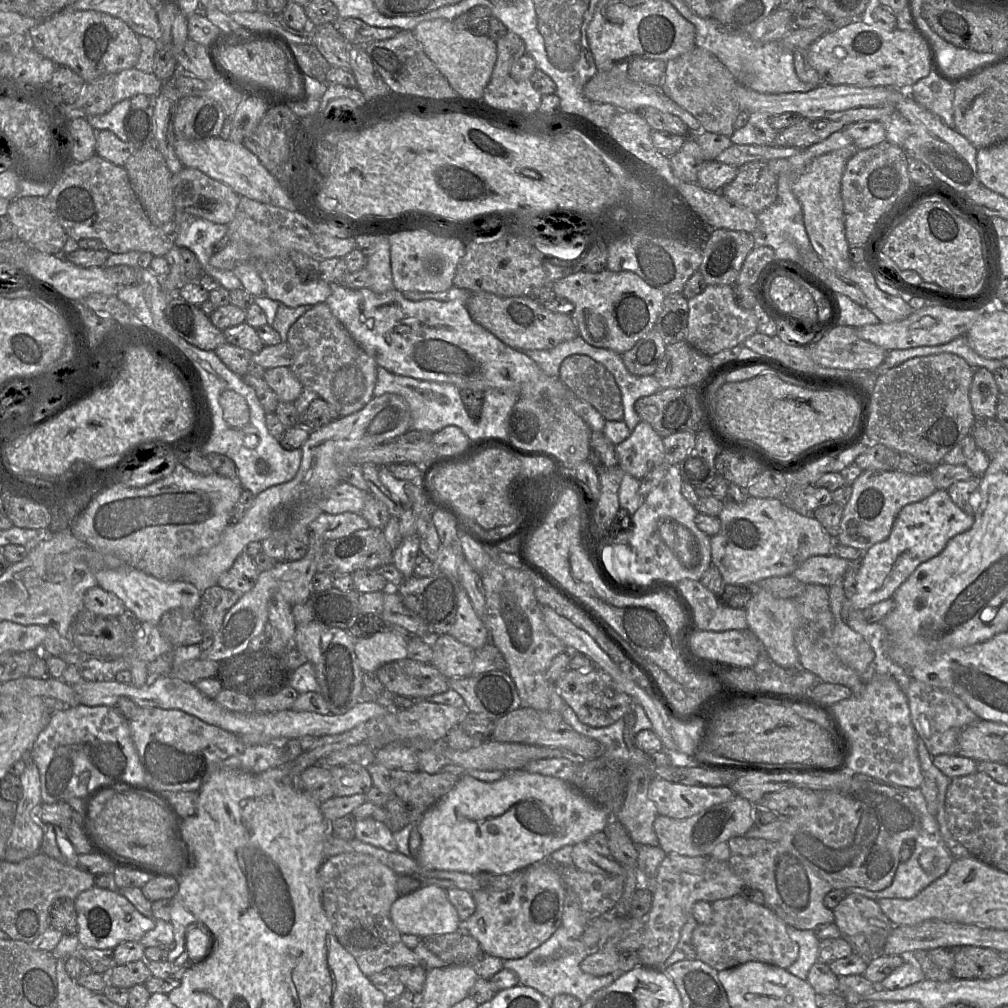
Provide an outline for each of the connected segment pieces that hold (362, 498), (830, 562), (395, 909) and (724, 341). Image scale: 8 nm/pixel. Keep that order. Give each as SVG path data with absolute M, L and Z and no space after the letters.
M340 482L329 495L320 502L323 513L341 514L352 512L360 514L365 504L368 491L362 491L346 482Z
M838 555L813 556L804 561L792 576L805 584L830 587L839 578L844 578L850 563Z
M423 885L410 894L399 896L391 906L390 917L401 934L420 938L452 933L460 927L458 912L449 901L447 890L436 885Z
M707 285L704 291L688 300L688 308L686 341L708 356L736 345L743 345L749 336L757 332L754 310L737 304L732 285Z

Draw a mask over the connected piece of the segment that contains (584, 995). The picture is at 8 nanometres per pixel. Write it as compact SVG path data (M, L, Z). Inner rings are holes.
M563 926L545 942L533 949L526 956L503 961L503 968L511 970L518 976L519 984L531 987L551 1001L559 994L569 994L576 997L582 1004L596 991L610 985L621 973L613 972L608 975L594 976L584 973L580 963L590 953L581 939L571 939Z

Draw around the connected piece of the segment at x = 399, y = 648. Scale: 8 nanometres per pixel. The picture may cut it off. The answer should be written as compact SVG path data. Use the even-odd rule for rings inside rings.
M380 631L368 638L355 640L354 651L359 666L365 672L376 672L386 663L408 658L406 638L397 632L391 631Z

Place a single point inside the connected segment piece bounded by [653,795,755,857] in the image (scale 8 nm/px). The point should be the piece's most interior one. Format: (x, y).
(698, 835)

